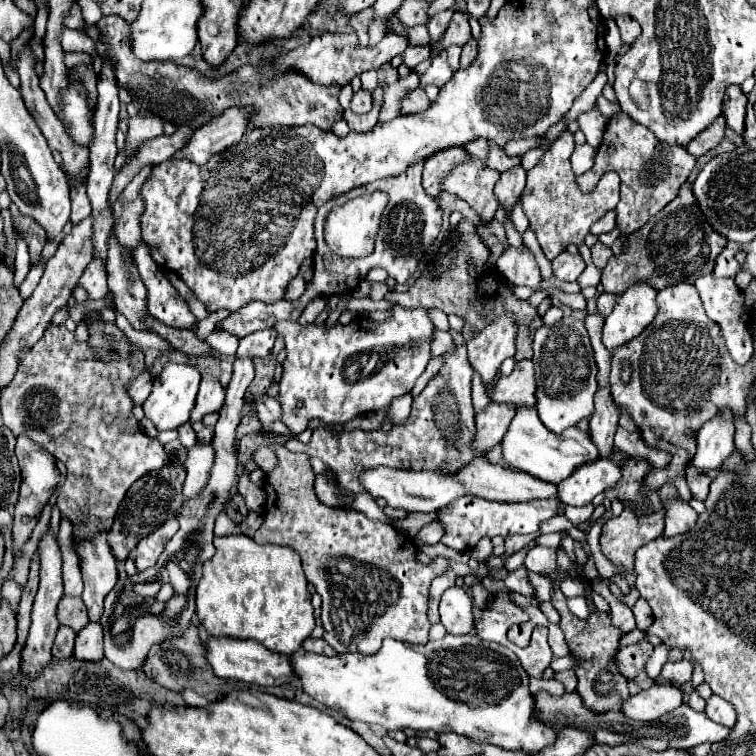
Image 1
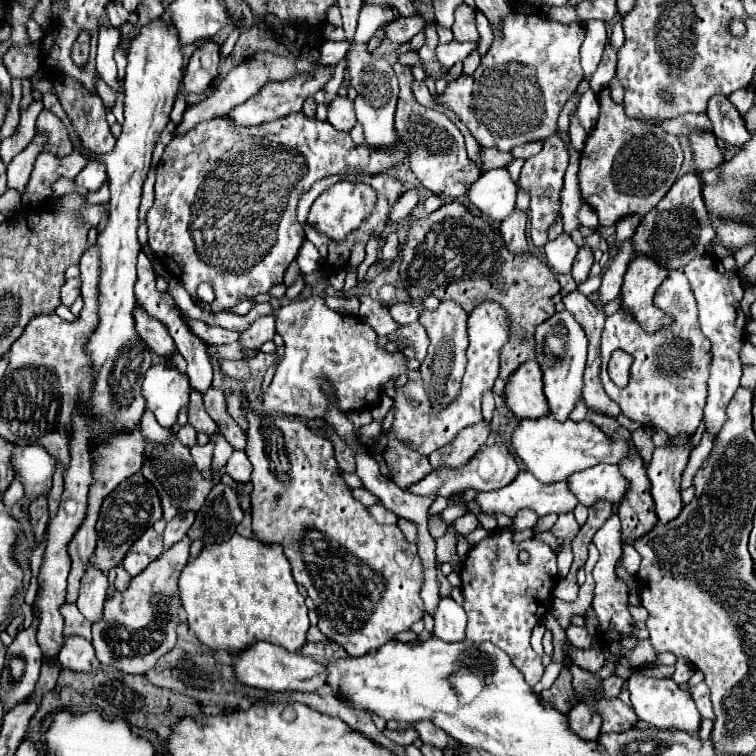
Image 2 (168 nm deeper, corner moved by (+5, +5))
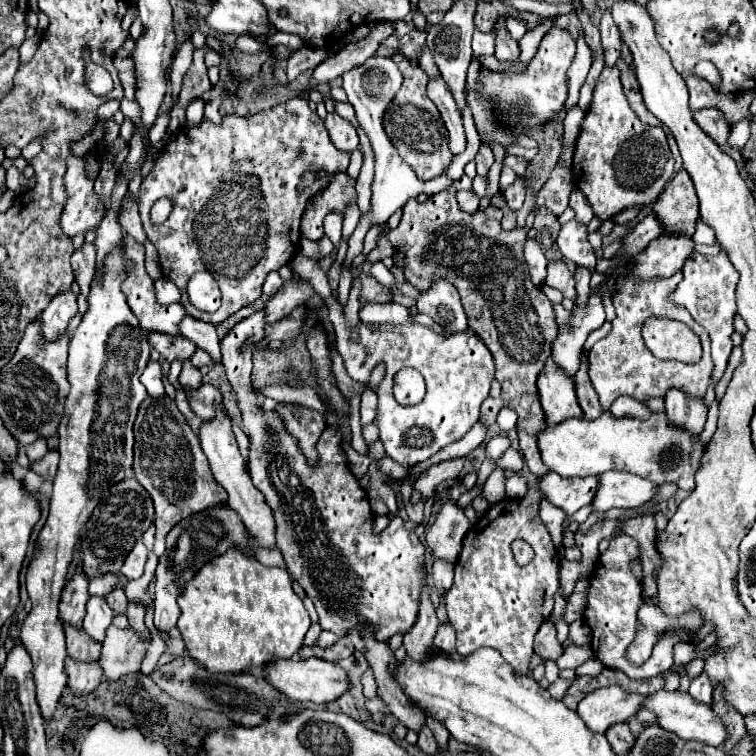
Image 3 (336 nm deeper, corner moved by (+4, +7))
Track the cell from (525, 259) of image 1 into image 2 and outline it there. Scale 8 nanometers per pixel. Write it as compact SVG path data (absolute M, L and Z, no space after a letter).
M514 210L502 224L500 224L502 238L506 242L506 248L512 254L526 254L528 252L528 240L526 240L526 214L520 210Z

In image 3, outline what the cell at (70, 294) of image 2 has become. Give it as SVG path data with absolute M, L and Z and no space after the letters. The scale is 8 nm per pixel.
M73 292L55 296L49 306L41 312L41 338L45 342L55 342L67 334L69 320L77 314L77 298Z

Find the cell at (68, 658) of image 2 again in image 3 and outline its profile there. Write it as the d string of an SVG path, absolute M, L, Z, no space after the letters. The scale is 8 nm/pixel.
M71 658L65 660L65 672L67 672L67 686L71 688L71 692L75 692L77 696L87 696L89 692L93 692L101 680L103 680L103 672L99 668L99 664L85 664L85 662L75 662Z

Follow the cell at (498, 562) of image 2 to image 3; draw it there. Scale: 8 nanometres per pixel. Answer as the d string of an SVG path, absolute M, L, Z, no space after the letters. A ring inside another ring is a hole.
M529 488L523 498L517 498L517 500L503 498L499 502L495 502L493 506L489 506L489 510L483 514L483 518L479 518L479 522L467 532L467 536L463 540L463 550L455 562L455 582L445 598L449 622L453 624L453 628L457 632L457 652L461 656L469 656L471 652L475 652L481 646L495 648L495 650L499 650L503 660L507 664L511 664L511 668L519 674L527 672L529 660L533 656L533 636L537 634L541 622L545 622L549 618L549 614L553 610L553 596L559 590L557 550L551 542L547 528L539 520L541 498L543 496L537 488ZM515 538L521 538L527 544L531 544L531 548L535 552L535 558L525 566L519 566L513 560L511 542Z

